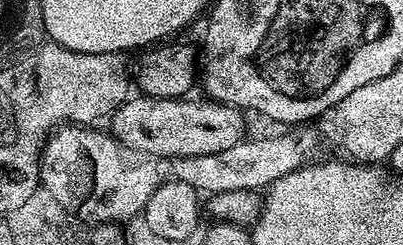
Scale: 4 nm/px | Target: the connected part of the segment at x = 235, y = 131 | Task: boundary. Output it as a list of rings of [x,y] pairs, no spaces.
[[[133,95],[130,96],[127,101],[119,109],[117,109],[116,113],[112,116],[111,122],[113,121],[113,126],[111,126],[111,132],[114,137],[117,138],[118,141],[121,142],[122,145],[125,146],[126,149],[132,149],[134,153],[148,153],[150,157],[198,157],[199,155],[211,155],[212,153],[218,153],[219,151],[227,151],[227,147],[235,147],[241,141],[246,140],[247,133],[245,133],[245,117],[246,114],[242,112],[242,110],[237,109],[234,105],[224,105],[223,103],[219,103],[218,101],[210,101],[208,99],[200,99],[201,101],[189,101],[193,99],[186,99],[185,97],[147,97],[144,95]]]

